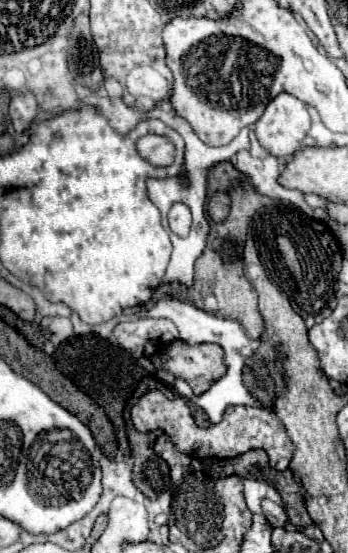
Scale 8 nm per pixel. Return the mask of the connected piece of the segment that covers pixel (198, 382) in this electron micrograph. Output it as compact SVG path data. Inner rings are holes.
M173 340L167 346L167 370L175 378L185 380L195 394L203 394L225 374L221 358L223 350L217 344L189 346L187 342Z

